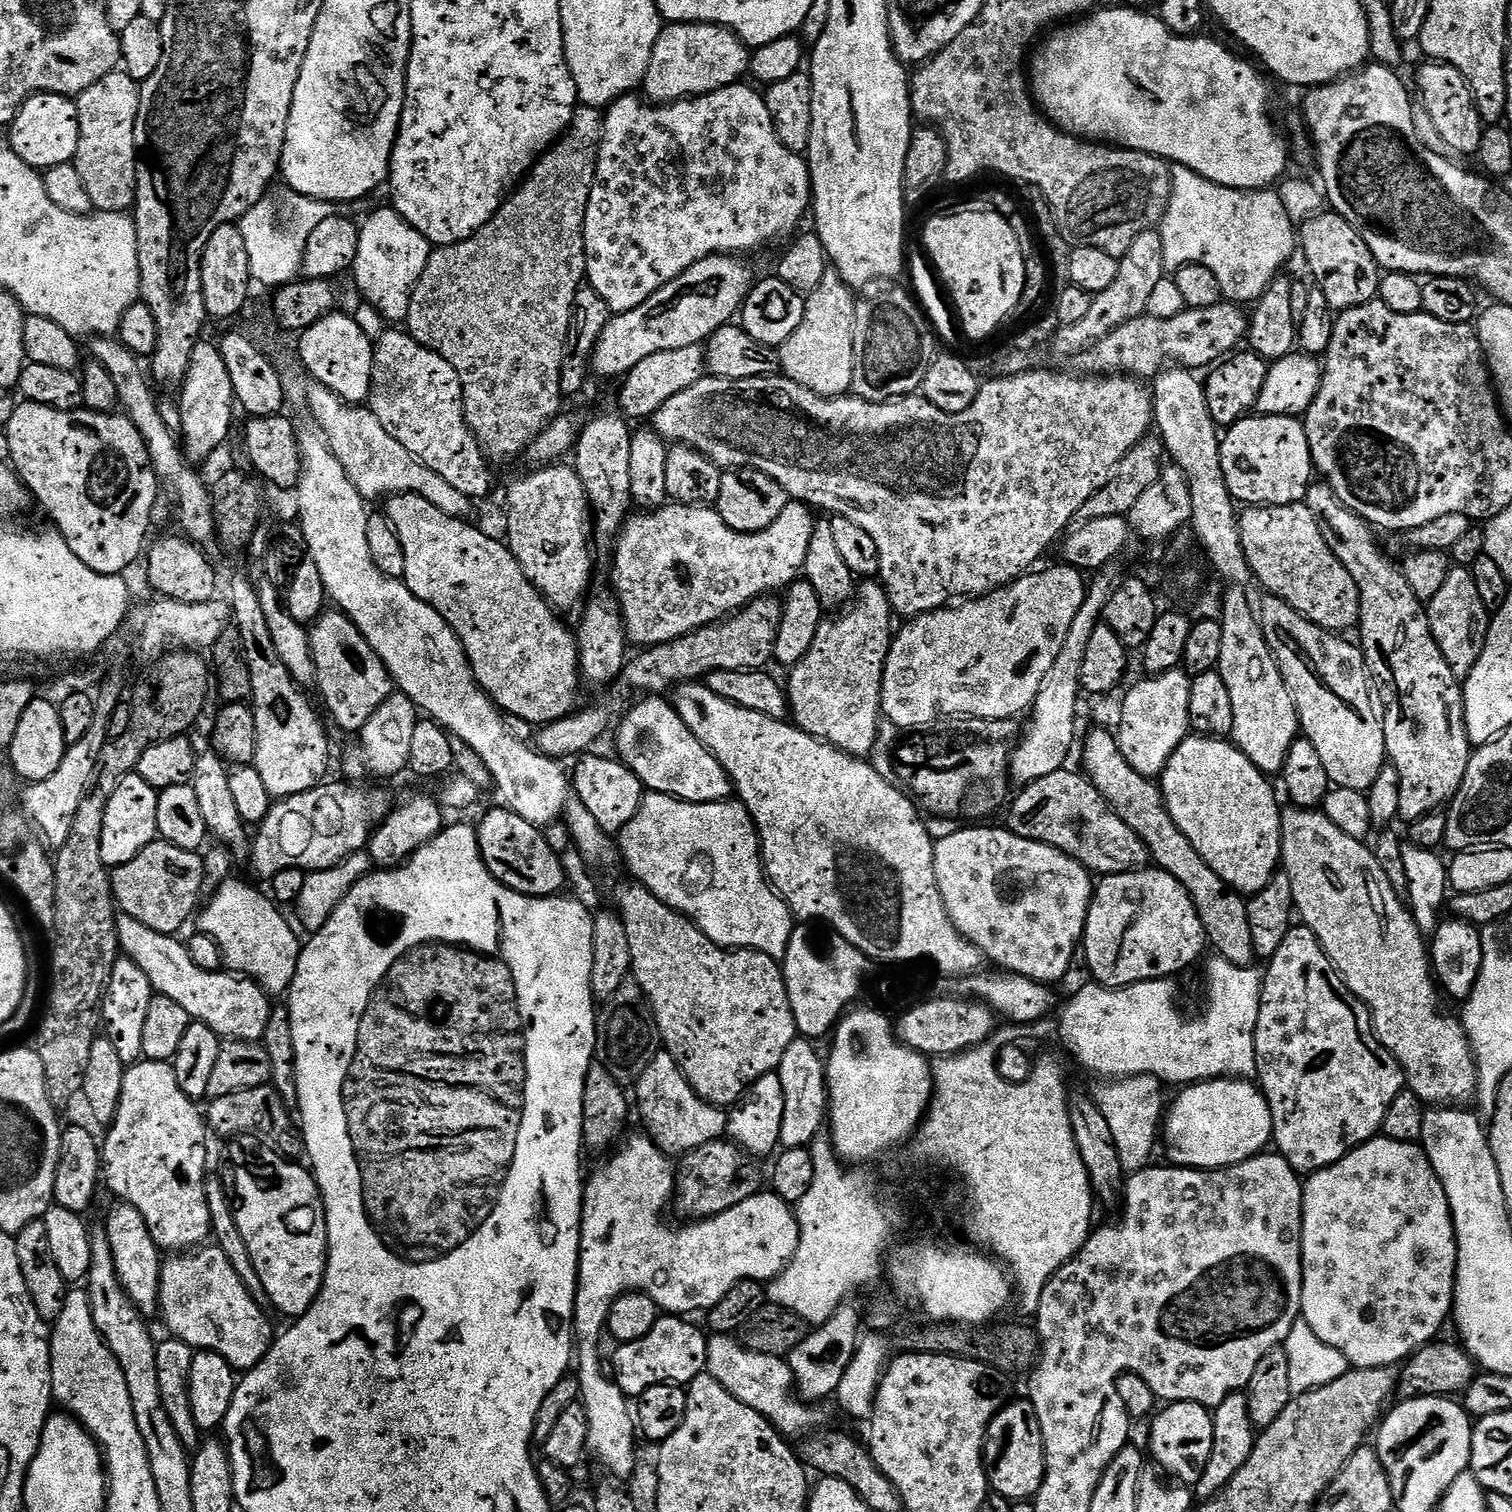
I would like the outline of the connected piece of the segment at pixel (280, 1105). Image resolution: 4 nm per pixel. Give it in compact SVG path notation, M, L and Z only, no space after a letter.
M272 1086L222 1094L222 1098L211 1101L207 1106L209 1108L208 1112L206 1108L206 1124L215 1135L217 1132L218 1135L224 1136L223 1138L254 1136L274 1146L275 1151L281 1156L300 1158L305 1155L301 1129L294 1123L290 1108L284 1104L283 1099Z

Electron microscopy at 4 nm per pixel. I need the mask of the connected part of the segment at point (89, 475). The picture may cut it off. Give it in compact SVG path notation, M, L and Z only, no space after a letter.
M20 402L17 403L14 410L14 418L10 418L6 433L10 442L11 467L16 475L20 477L24 487L28 489L31 499L35 503L37 500L44 507L45 514L53 520L49 521L54 525L56 531L62 534L62 538L70 546L70 550L74 550L74 554L78 554L78 558L82 558L82 562L86 562L86 566L90 566L90 570L94 570L98 574L118 576L127 573L127 568L139 556L141 559L142 553L145 551L146 543L144 544L144 539L147 538L148 527L152 524L152 511L156 508L156 492L158 496L156 471L152 468L150 454L146 450L146 442L138 430L138 426L134 426L134 422L128 416L117 414L115 411L89 412L81 410L79 412L67 412L66 410L54 410L50 406L38 406L37 404Z

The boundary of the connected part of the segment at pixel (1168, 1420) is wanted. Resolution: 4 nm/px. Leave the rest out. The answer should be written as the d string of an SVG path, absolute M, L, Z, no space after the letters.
M1172 1402L1155 1413L1151 1424L1147 1448L1150 1456L1152 1451L1153 1458L1157 1460L1155 1463L1165 1473L1173 1472L1176 1475L1173 1477L1178 1478L1179 1483L1194 1486L1202 1478L1202 1470L1206 1470L1206 1462L1214 1444L1212 1412L1194 1402Z

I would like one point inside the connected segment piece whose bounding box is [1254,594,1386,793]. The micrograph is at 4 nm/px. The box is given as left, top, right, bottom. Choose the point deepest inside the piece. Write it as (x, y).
(1327, 676)

